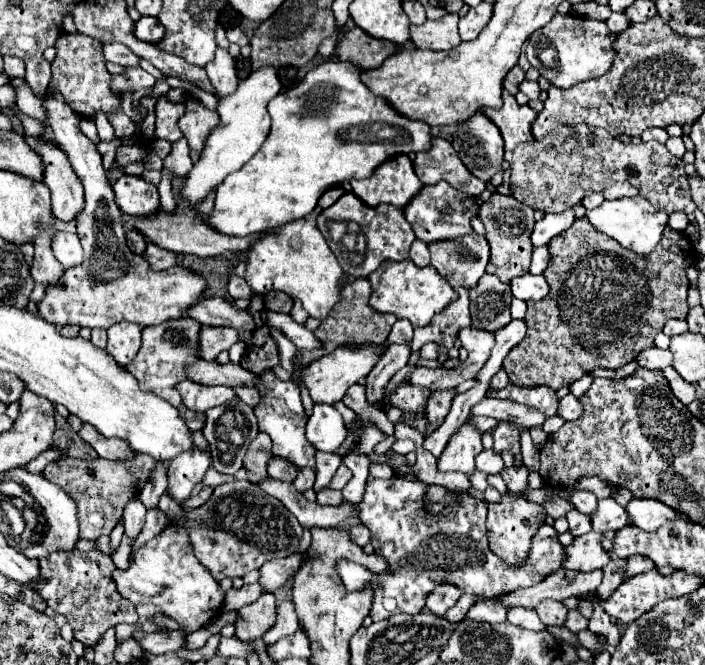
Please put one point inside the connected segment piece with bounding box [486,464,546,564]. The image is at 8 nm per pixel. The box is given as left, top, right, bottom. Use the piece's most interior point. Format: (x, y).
(512, 522)

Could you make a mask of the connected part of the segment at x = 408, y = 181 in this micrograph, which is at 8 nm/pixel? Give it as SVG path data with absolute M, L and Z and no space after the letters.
M396 156L388 164L376 168L376 176L368 180L354 180L354 194L368 206L390 204L404 210L424 188L414 174L414 166L408 156Z

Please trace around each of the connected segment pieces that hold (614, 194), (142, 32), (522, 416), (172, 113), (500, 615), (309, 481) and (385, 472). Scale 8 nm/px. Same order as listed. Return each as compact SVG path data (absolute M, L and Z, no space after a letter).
M616 182L610 188L604 190L604 198L606 200L616 200L616 198L624 198L624 196L632 196L636 192L636 188L630 182Z
M140 18L134 26L134 36L144 42L160 42L164 38L164 26L156 18Z
M482 398L480 404L472 406L472 416L492 416L498 422L514 422L516 426L522 424L524 428L542 426L546 420L534 408L512 404L508 400L498 400L498 398Z
M158 98L156 102L156 130L154 130L154 138L160 140L168 140L168 142L176 142L180 140L184 134L178 128L178 120L184 116L184 104L174 104L168 102L166 98Z
M490 600L486 602L476 602L468 614L466 614L466 622L488 622L488 624L496 624L496 622L504 622L504 606L502 604L492 604Z
M300 468L298 470L298 476L296 476L296 480L294 480L294 486L298 488L298 490L310 490L312 486L314 486L314 472L310 470L310 468Z
M372 462L372 464L370 464L370 476L374 476L374 478L384 478L384 480L392 480L394 470L392 470L388 464L376 464L376 462Z

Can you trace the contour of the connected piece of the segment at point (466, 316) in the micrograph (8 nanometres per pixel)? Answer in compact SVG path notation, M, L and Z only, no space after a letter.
M458 288L458 300L452 302L448 308L444 308L444 312L440 312L440 316L436 316L436 320L432 320L432 324L428 324L428 328L416 328L414 330L414 338L410 344L410 352L416 354L426 342L436 342L436 344L444 344L446 348L452 348L458 332L462 328L472 326L472 318L470 318L470 298L468 298L468 290L466 288Z

